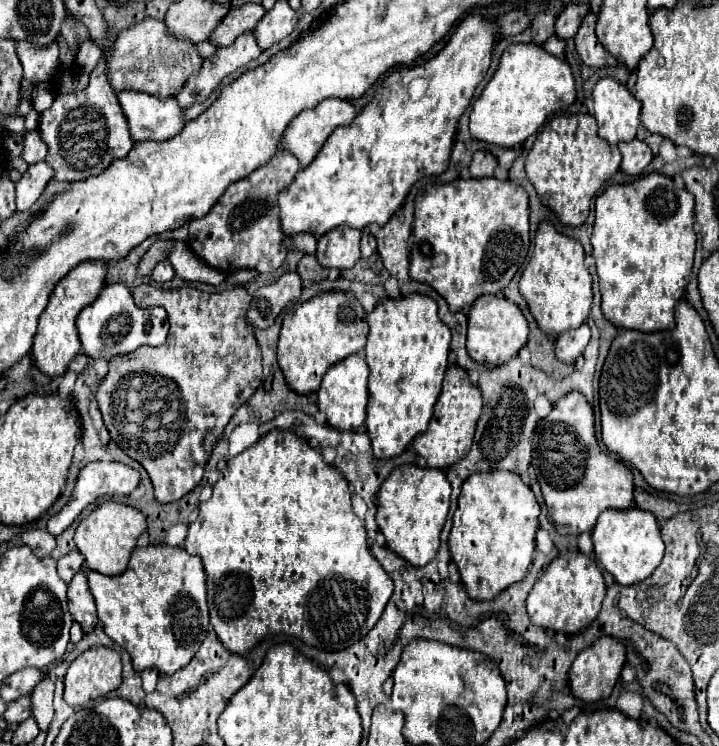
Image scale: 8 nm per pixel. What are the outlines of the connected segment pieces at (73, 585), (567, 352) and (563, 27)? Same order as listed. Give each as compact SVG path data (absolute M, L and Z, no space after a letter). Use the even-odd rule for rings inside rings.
M80 570L68 584L68 608L72 618L82 626L82 630L88 634L96 628L98 616L94 608L94 598L88 588L86 572Z
M582 324L576 330L568 330L562 336L556 338L556 358L564 364L574 364L590 340L590 328L588 324Z
M570 4L562 10L562 14L556 20L556 36L568 40L576 34L576 28L580 26L580 22L584 20L584 16L588 14L588 4ZM582 12L582 18L580 18Z

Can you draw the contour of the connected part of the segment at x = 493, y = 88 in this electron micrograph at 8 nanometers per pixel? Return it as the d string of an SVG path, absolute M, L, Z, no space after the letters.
M512 44L504 50L496 74L472 106L470 132L478 140L512 148L532 136L550 114L568 108L574 100L574 76L566 60L548 54L538 44Z

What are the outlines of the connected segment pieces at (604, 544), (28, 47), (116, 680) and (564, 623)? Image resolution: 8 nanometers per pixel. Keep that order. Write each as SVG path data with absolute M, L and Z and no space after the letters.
M630 508L626 512L604 510L592 530L594 556L598 564L614 576L622 586L630 586L648 578L660 564L664 556L664 542L660 536L660 526L652 512Z
M18 40L16 52L18 52L20 64L24 68L24 78L30 80L32 84L50 82L58 70L56 42L52 42L50 46L38 48L30 40Z
M94 646L80 654L64 676L64 700L78 708L102 698L122 682L122 660L112 648Z
M564 552L550 562L542 578L534 584L526 600L528 616L540 628L550 628L554 632L564 632L564 634L576 634L588 628L592 620L598 616L604 596L606 596L606 584L596 560L582 552Z

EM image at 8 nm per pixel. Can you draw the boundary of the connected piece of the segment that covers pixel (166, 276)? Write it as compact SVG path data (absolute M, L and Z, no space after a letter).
M164 260L164 262L160 262L156 268L154 268L154 272L152 272L152 278L156 280L156 282L168 282L168 280L172 280L174 278L174 268L172 268L172 264L168 262L168 260Z

